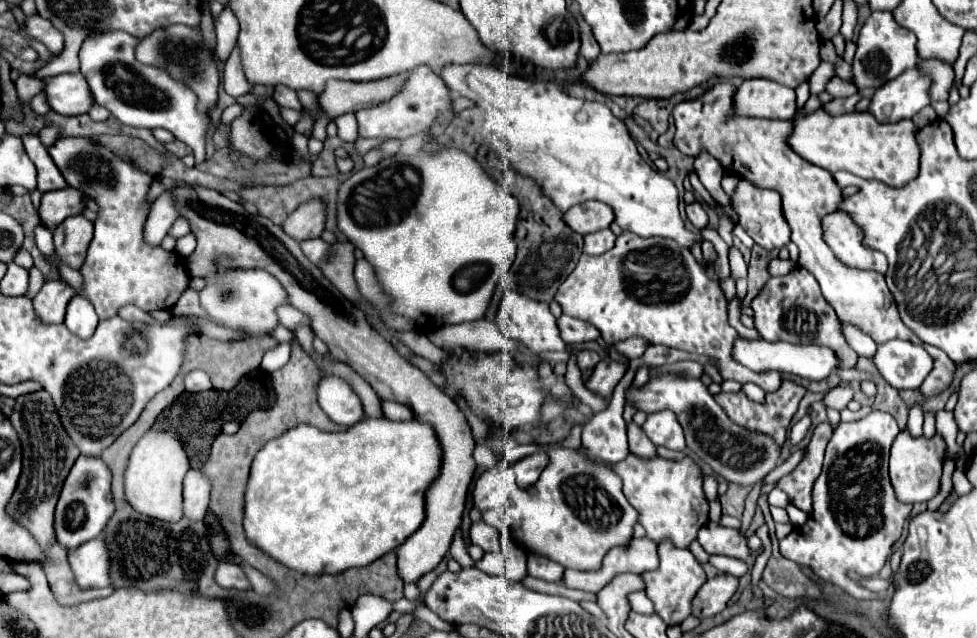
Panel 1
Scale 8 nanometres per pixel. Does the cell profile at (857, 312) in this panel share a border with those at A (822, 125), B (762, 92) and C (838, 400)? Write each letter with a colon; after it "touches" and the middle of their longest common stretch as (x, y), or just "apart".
A: touches (800, 155)
B: touches (755, 116)
C: apart

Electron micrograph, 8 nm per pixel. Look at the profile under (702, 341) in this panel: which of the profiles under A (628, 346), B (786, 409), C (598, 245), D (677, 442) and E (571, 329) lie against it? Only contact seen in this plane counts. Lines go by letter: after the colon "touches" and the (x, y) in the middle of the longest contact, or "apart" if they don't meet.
A: touches (630, 337)
B: touches (776, 389)
C: touches (603, 252)
D: apart
E: touches (585, 321)

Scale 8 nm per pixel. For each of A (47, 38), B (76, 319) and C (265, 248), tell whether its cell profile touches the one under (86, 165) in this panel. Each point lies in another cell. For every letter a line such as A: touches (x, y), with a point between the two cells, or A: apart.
A: apart
B: touches (91, 303)
C: touches (186, 267)

